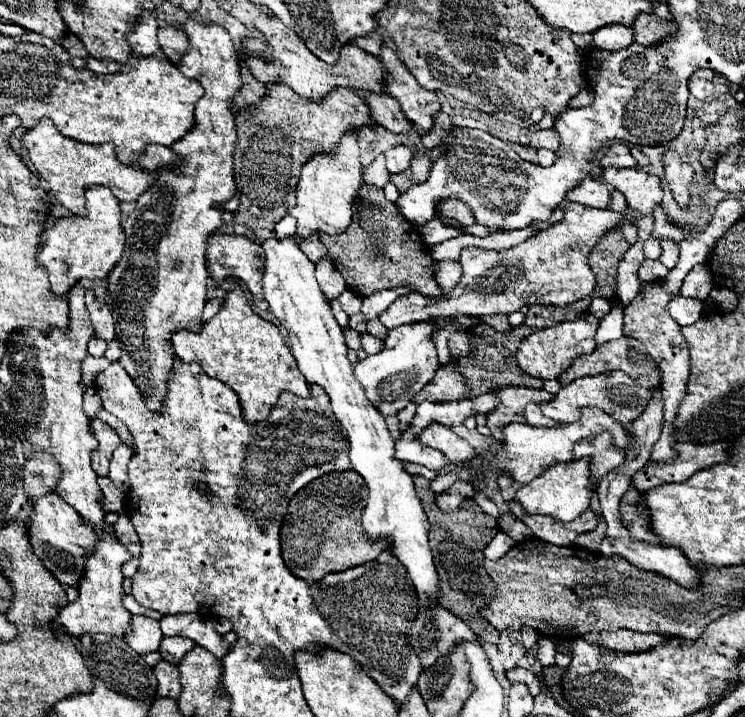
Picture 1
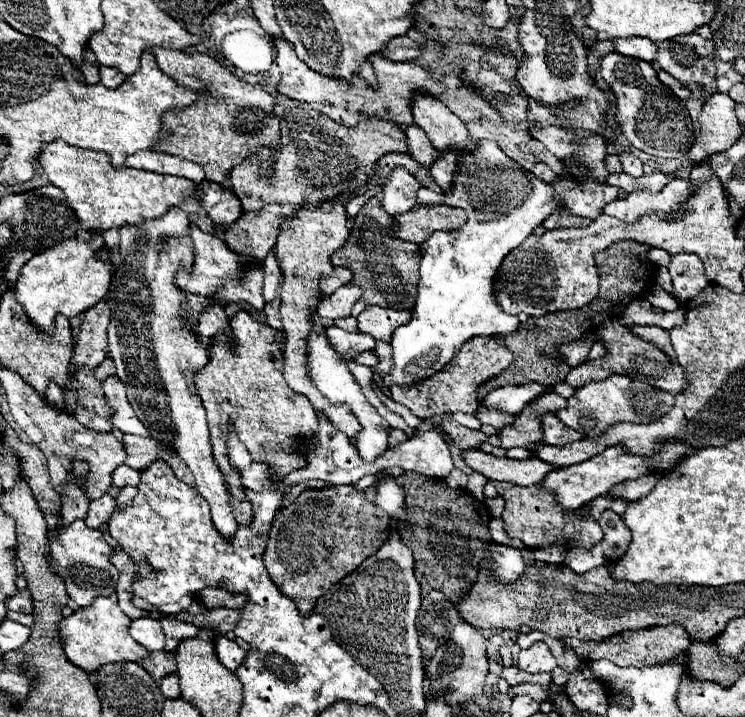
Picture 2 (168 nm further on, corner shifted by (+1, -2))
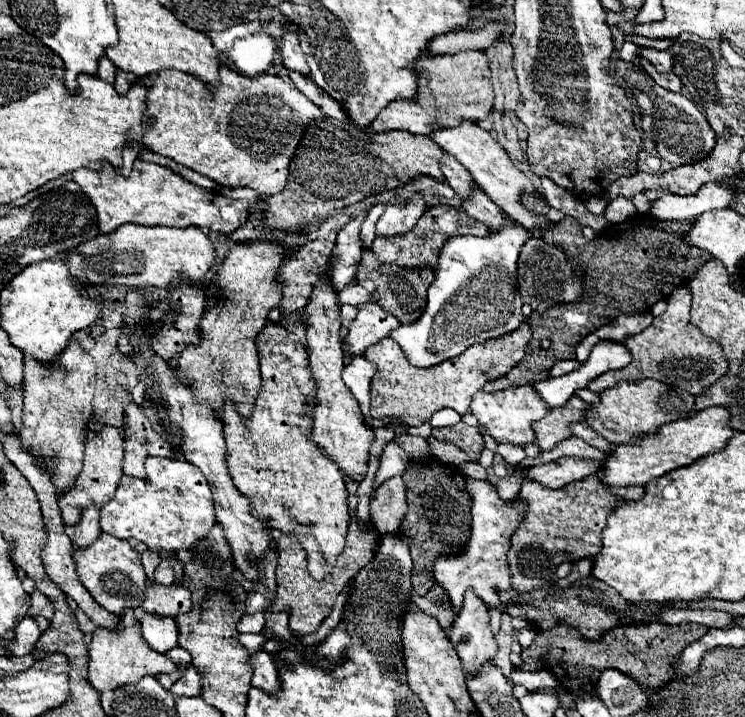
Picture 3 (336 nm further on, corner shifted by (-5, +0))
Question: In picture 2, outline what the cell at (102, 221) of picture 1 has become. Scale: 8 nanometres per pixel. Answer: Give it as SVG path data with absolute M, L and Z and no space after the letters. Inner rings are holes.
M93 234L91 242L81 242L75 236L35 254L21 268L19 280L15 284L15 300L23 306L25 316L29 318L29 322L33 322L35 328L39 328L39 332L53 334L57 314L73 318L107 296L111 264L107 258L103 258L103 254L99 254L103 252L103 248L105 242L99 234Z

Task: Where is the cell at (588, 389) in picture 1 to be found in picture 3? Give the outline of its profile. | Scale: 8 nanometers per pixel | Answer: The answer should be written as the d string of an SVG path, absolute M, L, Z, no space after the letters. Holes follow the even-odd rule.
M623 380L617 382L617 386L599 392L599 402L589 404L589 410L585 412L585 424L611 444L623 444L639 434L649 434L657 430L661 424L689 418L693 414L693 402L695 396L691 396L689 392L675 386L667 386L657 380Z

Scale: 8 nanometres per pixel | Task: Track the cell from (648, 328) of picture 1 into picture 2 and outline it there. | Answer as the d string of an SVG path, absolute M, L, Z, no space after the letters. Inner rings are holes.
M631 326L631 330L641 336L643 340L659 346L671 360L675 360L675 352L673 352L673 346L671 346L671 340L669 340L669 332L667 330L661 330L661 328L655 328L655 326Z

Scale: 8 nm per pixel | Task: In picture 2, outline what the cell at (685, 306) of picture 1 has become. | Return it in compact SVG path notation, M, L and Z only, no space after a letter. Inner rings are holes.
M633 300L625 312L619 316L623 326L659 326L663 330L671 330L673 326L681 326L685 322L685 308L677 308L675 312L665 312L653 308L647 300Z

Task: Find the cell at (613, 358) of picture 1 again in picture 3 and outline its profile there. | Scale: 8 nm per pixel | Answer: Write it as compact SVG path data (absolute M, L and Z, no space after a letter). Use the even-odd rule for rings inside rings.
M687 284L673 288L671 296L667 298L667 310L663 316L655 318L655 322L633 336L627 336L625 346L631 352L631 364L621 368L621 370L611 370L605 372L589 382L591 392L601 392L605 388L615 386L619 380L643 380L643 378L653 378L677 388L687 390L693 396L703 394L707 386L711 386L715 380L719 380L727 372L727 362L719 350L717 342L707 340L699 330L695 330L689 324L689 310L691 310L691 290Z

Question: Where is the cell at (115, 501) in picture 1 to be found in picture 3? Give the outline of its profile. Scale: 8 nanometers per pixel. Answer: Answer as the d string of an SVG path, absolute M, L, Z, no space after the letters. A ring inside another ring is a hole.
M87 506L81 514L81 520L77 524L71 524L67 526L67 536L73 540L75 546L87 546L87 542L95 542L97 534L101 532L101 526L99 526L99 512L101 512L101 506Z

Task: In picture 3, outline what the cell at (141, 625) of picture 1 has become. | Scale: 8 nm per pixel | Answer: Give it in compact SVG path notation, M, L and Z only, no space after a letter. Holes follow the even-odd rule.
M143 614L141 618L141 634L149 648L157 652L167 652L177 646L177 624L173 618Z

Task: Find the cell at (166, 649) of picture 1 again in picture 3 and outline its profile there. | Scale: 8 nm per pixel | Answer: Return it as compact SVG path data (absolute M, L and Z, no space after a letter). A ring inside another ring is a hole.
M147 578L145 598L141 602L141 610L147 614L157 616L169 616L175 618L177 614L187 614L191 610L191 592L187 588L181 588L177 584L157 584Z

